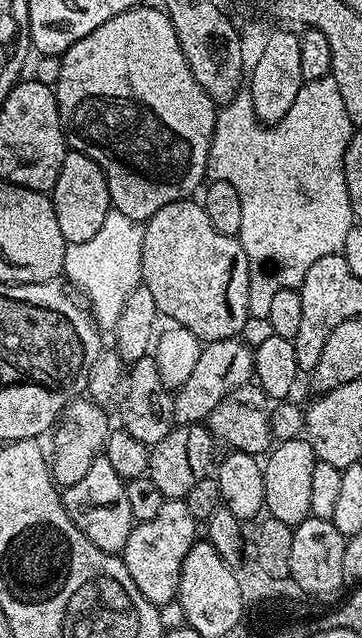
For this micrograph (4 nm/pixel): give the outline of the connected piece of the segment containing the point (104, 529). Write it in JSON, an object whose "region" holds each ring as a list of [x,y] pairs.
{"region":[[[97,457],[82,481],[63,488],[62,491],[64,508],[70,521],[74,521],[82,534],[103,551],[123,552],[134,526],[125,484],[125,480],[114,473],[114,465],[110,465],[108,459]]]}

